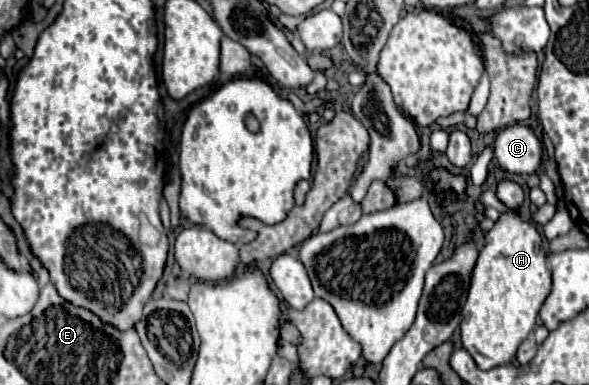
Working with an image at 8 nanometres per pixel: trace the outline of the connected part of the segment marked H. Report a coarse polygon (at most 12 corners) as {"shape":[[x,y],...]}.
{"shape":[[522,187],[484,237],[460,323],[480,369],[512,363],[552,287]]}

